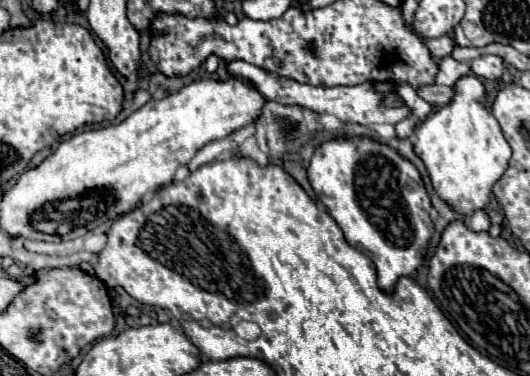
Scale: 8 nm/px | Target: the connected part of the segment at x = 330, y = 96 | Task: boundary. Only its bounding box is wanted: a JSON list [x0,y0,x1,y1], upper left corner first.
[225,59,409,125]

